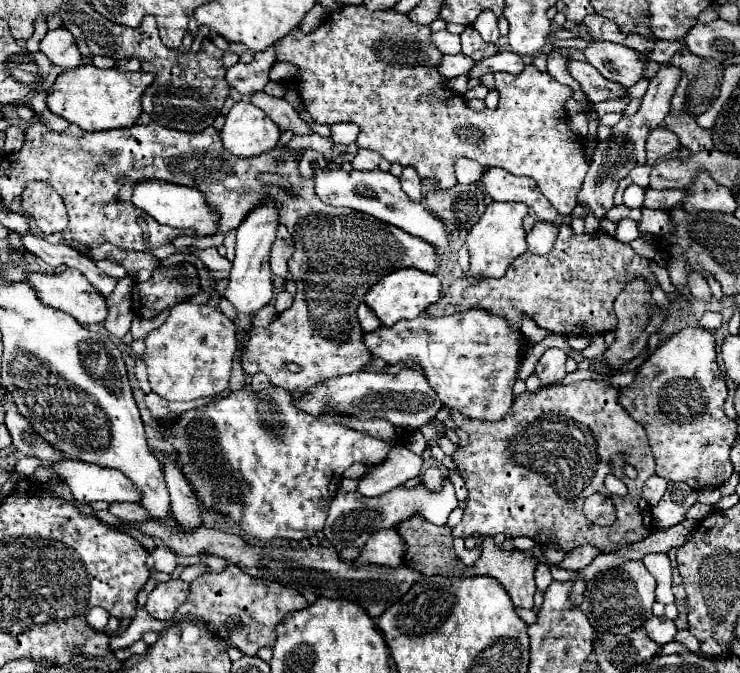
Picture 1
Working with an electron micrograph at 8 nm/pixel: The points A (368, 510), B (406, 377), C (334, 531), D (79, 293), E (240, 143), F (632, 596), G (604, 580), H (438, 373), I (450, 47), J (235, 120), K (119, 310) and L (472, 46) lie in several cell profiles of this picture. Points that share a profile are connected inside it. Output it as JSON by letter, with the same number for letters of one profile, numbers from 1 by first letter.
{"A":1,"B":2,"C":1,"D":3,"E":4,"F":5,"G":5,"H":6,"I":7,"J":4,"K":8,"L":9}

